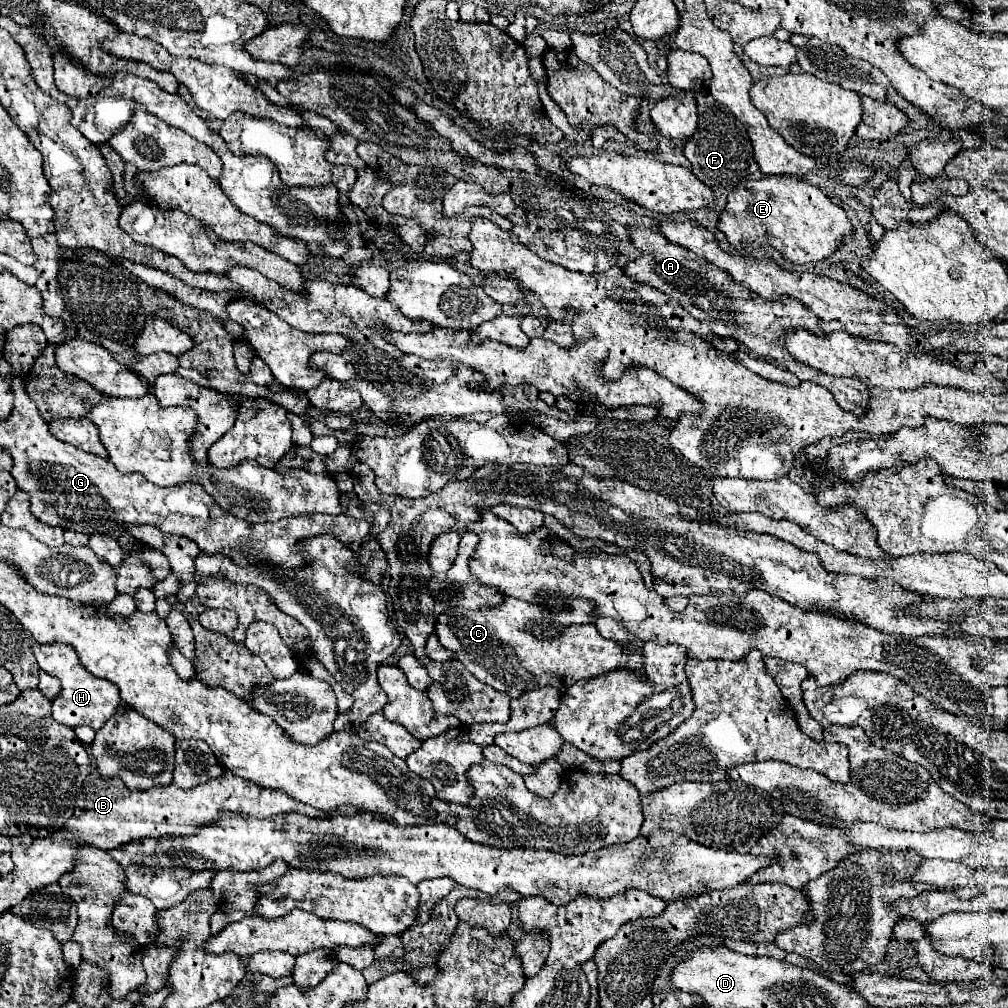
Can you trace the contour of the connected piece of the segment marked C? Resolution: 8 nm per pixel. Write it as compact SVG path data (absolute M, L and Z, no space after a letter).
M505 598L493 608L479 612L460 606L451 607L451 614L439 614L435 634L439 642L455 652L455 658L483 684L509 694L511 698L535 690L535 686L551 684L563 692L581 678L591 678L617 668L643 670L641 650L627 650L611 640L605 640L595 624L563 626L557 636L543 638L531 632L533 624L547 624L549 612L537 604L517 598Z

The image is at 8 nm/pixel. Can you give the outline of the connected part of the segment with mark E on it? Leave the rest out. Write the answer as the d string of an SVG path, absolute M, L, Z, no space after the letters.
M777 174L741 180L729 194L717 228L735 248L739 248L741 242L745 246L769 244L795 264L817 262L831 256L837 250L841 238L853 230L845 210L839 204L833 204L833 200L817 186L797 176Z

